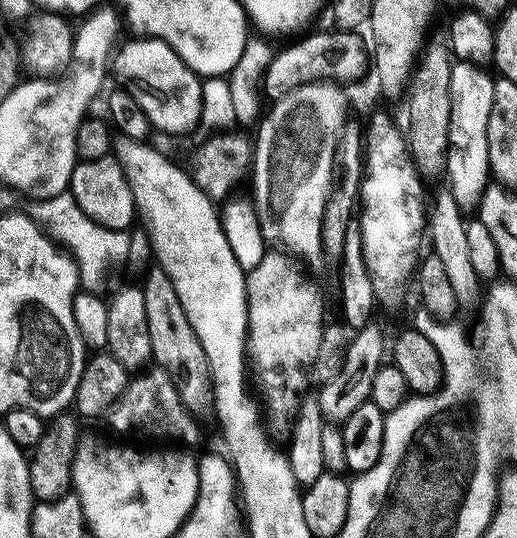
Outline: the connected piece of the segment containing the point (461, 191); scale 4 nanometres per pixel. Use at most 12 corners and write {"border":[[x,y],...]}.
{"border":[[487,68],[450,69],[446,181],[461,210],[490,183]]}

